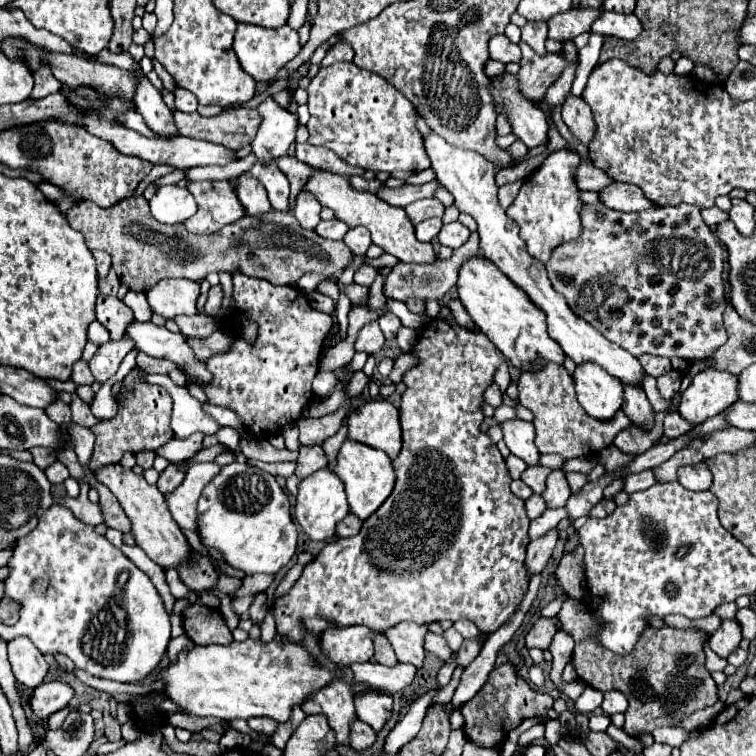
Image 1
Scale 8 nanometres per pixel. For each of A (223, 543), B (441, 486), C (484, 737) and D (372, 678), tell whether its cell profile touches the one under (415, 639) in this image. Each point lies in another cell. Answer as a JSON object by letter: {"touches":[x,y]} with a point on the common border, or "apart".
{"A":"apart","B":{"touches":[404,621]},"C":"apart","D":{"touches":[408,663]}}

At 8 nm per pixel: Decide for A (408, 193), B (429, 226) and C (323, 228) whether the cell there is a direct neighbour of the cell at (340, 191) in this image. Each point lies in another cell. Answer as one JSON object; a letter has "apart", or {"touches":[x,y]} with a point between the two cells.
{"A":{"touches":[387,203]},"B":{"touches":[417,238]},"C":{"touches":[342,221]}}

